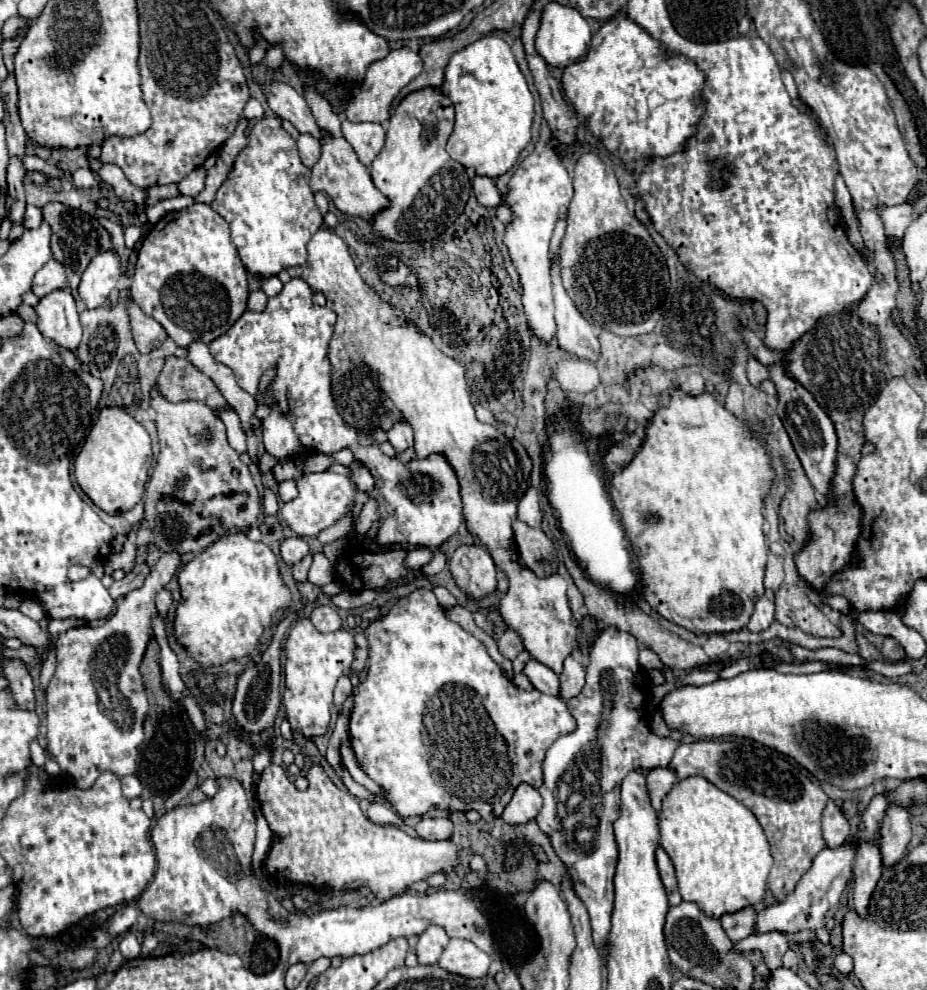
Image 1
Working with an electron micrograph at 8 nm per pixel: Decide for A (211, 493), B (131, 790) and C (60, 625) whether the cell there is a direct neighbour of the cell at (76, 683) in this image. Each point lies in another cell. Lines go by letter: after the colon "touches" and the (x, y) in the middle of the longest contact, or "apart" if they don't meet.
A: touches (172, 552)
B: touches (128, 774)
C: touches (70, 628)

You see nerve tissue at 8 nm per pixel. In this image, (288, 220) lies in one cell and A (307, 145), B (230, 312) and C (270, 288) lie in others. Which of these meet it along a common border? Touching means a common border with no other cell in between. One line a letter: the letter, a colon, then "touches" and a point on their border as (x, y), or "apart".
A: touches (299, 156)
B: touches (230, 236)
C: touches (269, 277)

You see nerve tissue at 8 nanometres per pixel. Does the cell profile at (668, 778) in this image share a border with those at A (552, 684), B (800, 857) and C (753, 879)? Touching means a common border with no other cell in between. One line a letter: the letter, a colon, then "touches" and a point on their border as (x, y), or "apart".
A: apart
B: touches (673, 773)
C: touches (666, 796)

